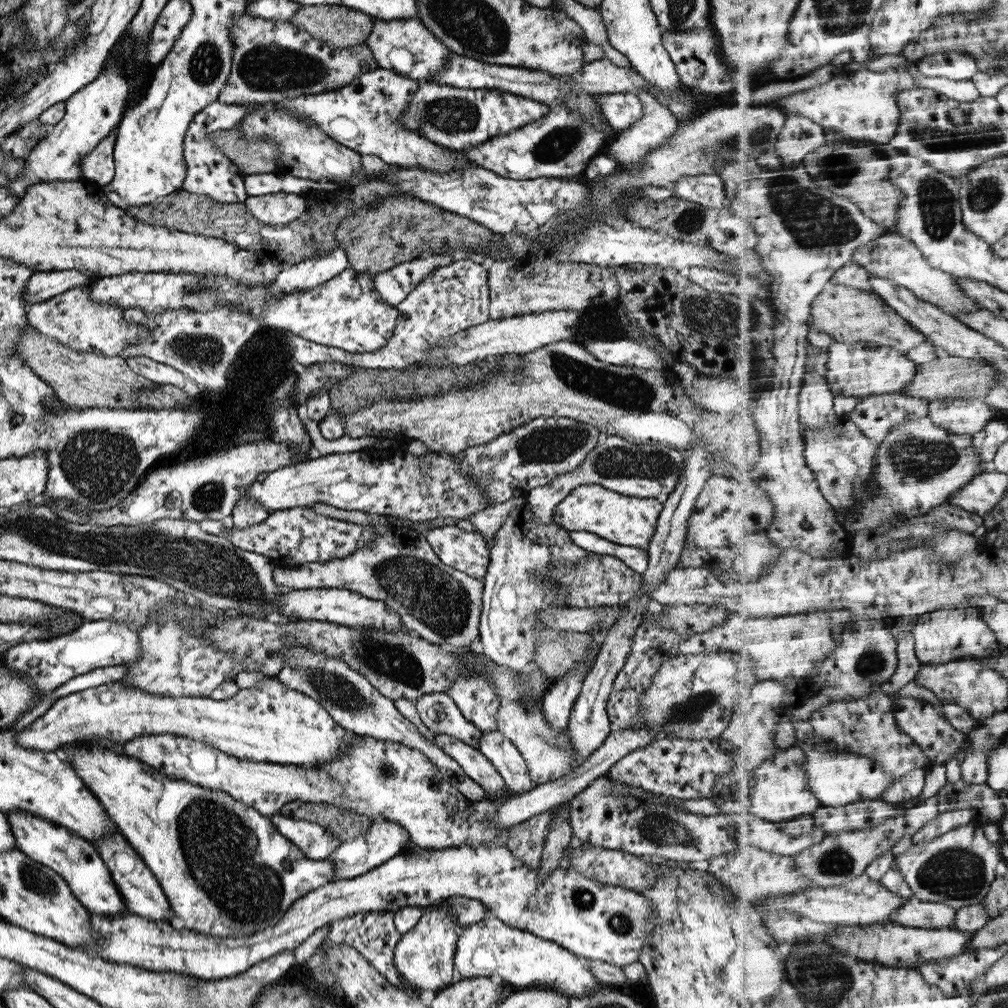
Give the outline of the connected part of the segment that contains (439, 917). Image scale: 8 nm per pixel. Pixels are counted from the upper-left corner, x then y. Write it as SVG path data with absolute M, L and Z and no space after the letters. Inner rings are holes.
M429 907L420 919L395 943L393 964L406 984L406 990L431 990L433 993L451 984L452 960L462 926L445 907Z

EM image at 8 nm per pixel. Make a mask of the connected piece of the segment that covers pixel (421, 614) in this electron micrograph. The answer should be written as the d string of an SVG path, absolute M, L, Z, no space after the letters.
M396 525L374 527L369 544L351 555L324 562L275 566L272 579L284 590L311 588L345 589L386 604L400 621L431 644L449 644L457 650L477 646L478 620L482 609L481 580L471 578L439 561L427 544L424 532Z

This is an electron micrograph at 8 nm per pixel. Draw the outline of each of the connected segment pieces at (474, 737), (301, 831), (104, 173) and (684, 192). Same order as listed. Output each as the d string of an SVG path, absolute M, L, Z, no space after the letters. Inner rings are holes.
M443 692L423 694L415 700L415 710L421 722L434 734L446 734L477 749L482 732L461 716L458 706Z
M275 814L269 817L270 824L279 834L292 842L305 858L323 860L339 846L341 840L335 834L328 833L317 824L286 818Z
M113 129L101 140L97 148L90 150L80 162L80 179L95 183L100 187L111 182L114 175L114 162L112 148L115 142L116 129Z
M716 175L682 176L674 182L672 187L675 197L717 209L721 214L728 212L728 202L723 194L723 183Z

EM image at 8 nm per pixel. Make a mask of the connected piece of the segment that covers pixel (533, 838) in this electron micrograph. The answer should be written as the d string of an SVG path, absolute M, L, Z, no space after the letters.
M545 811L515 824L506 838L507 850L526 867L537 870L542 862L542 848L551 821L551 814Z

